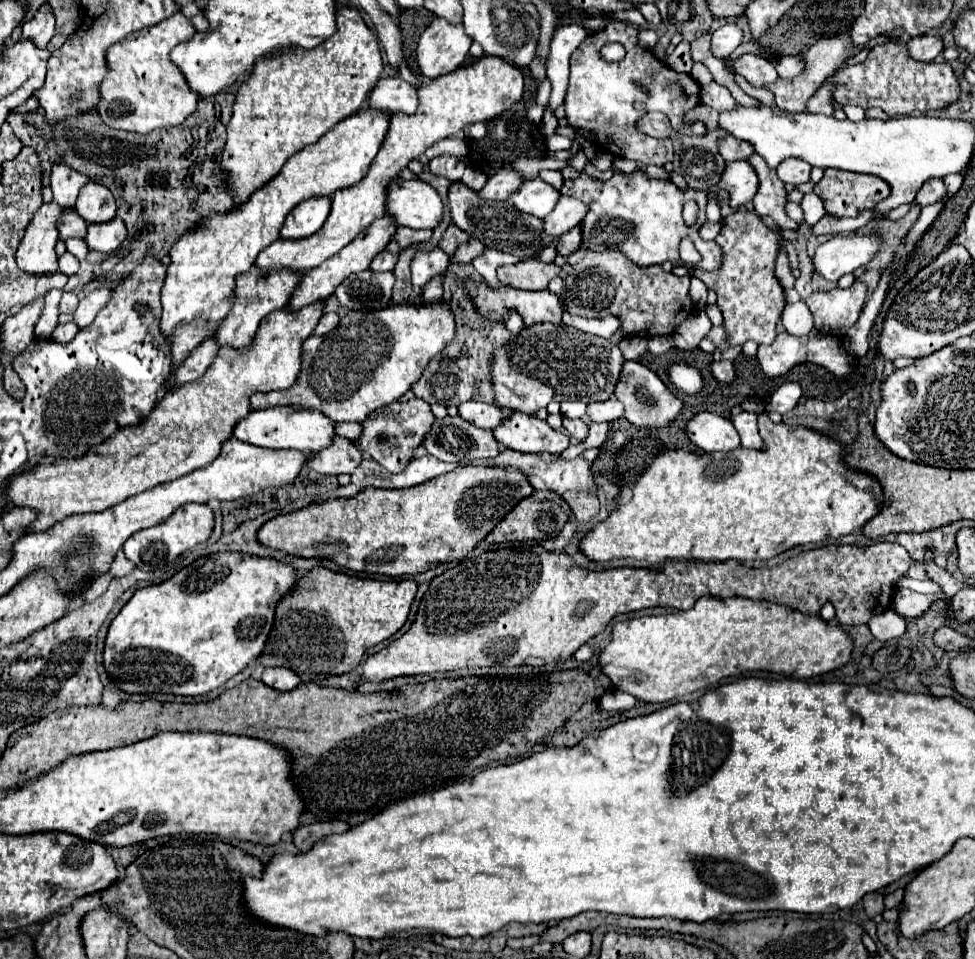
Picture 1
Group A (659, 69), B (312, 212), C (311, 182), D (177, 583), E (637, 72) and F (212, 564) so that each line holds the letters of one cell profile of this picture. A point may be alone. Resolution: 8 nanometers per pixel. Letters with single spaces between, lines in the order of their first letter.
A E
B
C
D F

